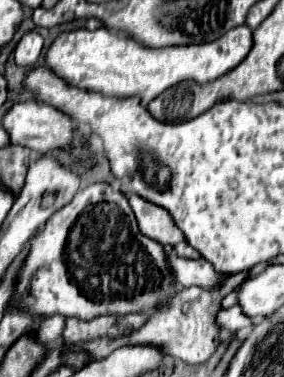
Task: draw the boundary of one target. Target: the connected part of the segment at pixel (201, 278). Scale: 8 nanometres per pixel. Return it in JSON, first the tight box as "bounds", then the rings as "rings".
{"bounds":[169,255,225,289],"rings":[[[169,255],[169,265],[175,273],[175,283],[183,287],[201,285],[203,289],[217,289],[217,281],[225,281],[225,273],[217,273],[209,261],[201,259],[181,259],[177,255]]]}

